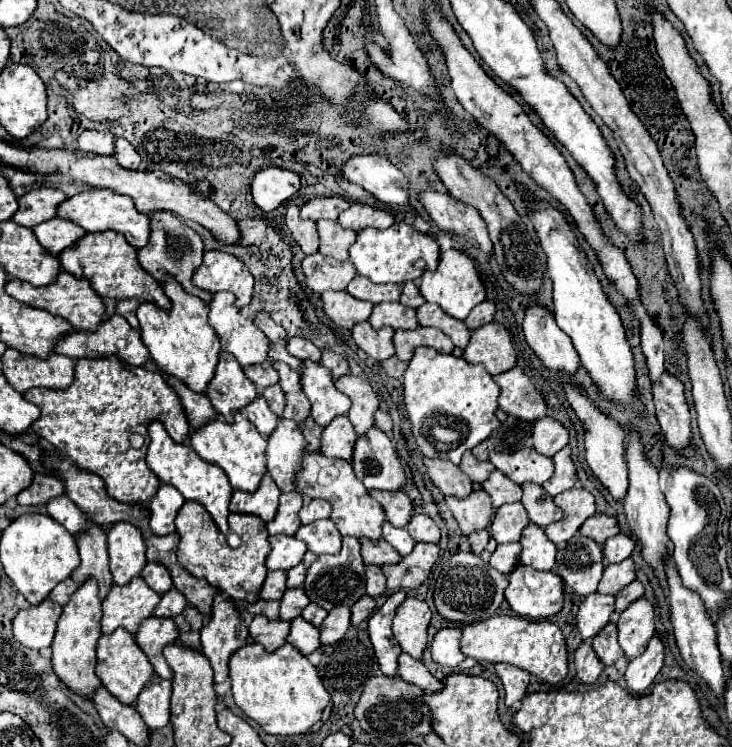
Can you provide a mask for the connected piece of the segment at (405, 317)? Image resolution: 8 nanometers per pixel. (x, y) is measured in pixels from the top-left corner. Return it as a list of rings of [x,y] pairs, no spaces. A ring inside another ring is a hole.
[[[401,302],[375,304],[369,322],[371,322],[371,326],[375,326],[375,330],[379,330],[381,326],[391,326],[395,330],[399,330],[399,328],[415,330],[419,326],[419,322],[415,318],[415,310],[409,306],[403,306]]]

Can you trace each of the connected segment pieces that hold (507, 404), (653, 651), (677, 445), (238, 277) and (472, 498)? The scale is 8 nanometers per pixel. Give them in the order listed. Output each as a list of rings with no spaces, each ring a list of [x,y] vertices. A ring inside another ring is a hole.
[[[515,366],[509,372],[497,374],[493,378],[499,388],[499,408],[503,408],[507,414],[533,422],[547,414],[545,394],[535,388],[531,378],[523,372],[523,368]]]
[[[655,634],[651,638],[647,650],[641,656],[637,656],[635,660],[631,660],[631,664],[625,672],[625,680],[627,680],[629,688],[639,694],[645,692],[655,682],[655,676],[661,672],[663,658],[665,658],[665,646],[663,646],[659,634]]]
[[[665,370],[661,380],[653,384],[653,404],[667,442],[675,450],[687,448],[691,440],[691,418],[681,380]]]
[[[217,250],[205,252],[203,264],[193,276],[193,284],[209,292],[233,292],[237,308],[247,306],[253,296],[253,274],[249,268],[233,254]]]
[[[475,488],[467,498],[445,498],[455,520],[459,522],[459,528],[465,536],[469,536],[475,530],[483,530],[489,526],[493,518],[493,504],[485,490]]]

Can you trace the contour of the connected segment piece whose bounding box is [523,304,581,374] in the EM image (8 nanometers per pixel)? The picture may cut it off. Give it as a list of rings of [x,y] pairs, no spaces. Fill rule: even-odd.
[[[541,304],[527,306],[523,320],[523,334],[527,344],[535,350],[535,354],[547,368],[575,374],[581,362],[577,352],[573,350],[573,342],[555,324],[553,314],[545,306]]]

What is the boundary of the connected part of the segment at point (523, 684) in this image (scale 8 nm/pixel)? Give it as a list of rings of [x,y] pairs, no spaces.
[[[497,664],[497,676],[503,682],[505,688],[505,704],[511,708],[513,704],[521,702],[521,698],[527,692],[529,686],[529,678],[531,674],[527,674],[527,670],[511,666],[511,664]]]

